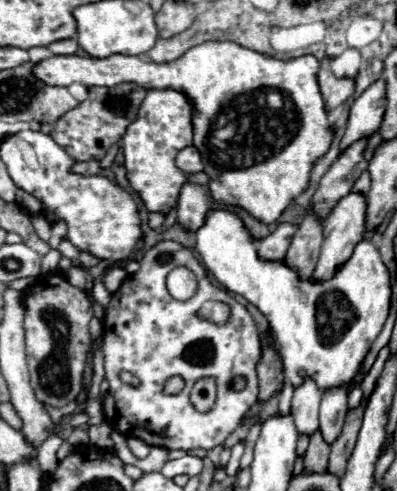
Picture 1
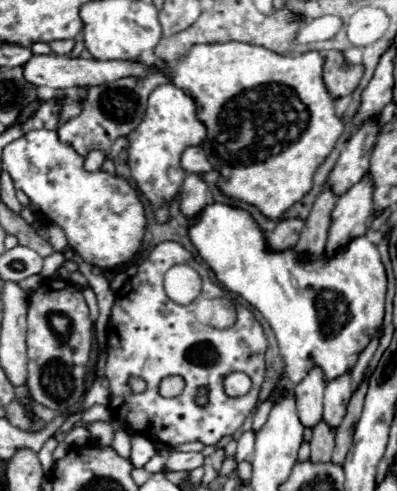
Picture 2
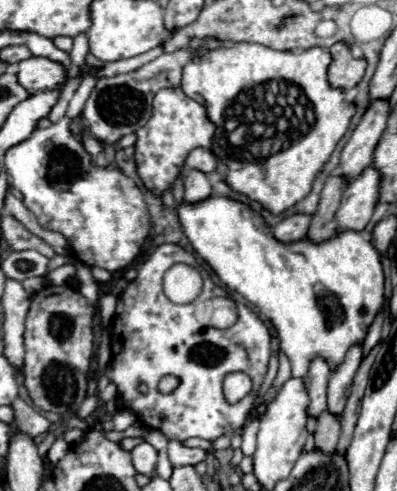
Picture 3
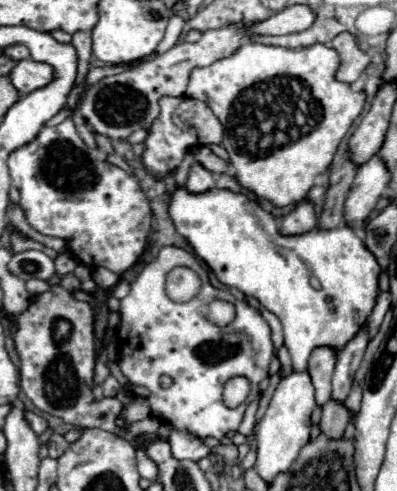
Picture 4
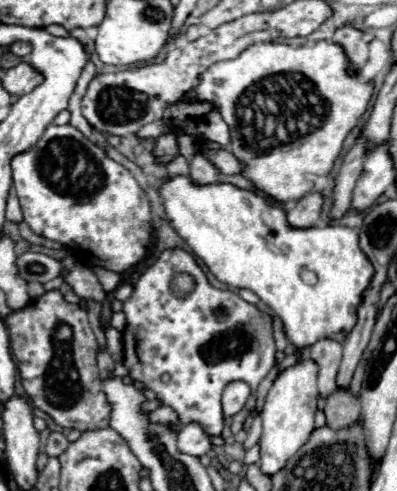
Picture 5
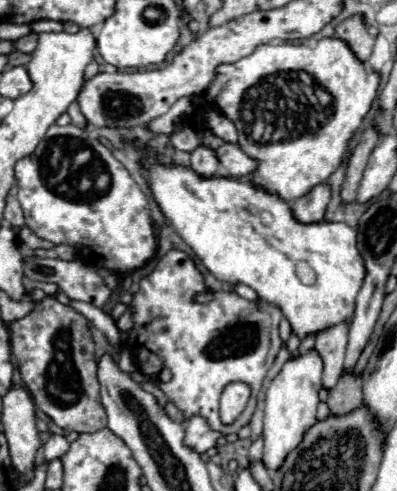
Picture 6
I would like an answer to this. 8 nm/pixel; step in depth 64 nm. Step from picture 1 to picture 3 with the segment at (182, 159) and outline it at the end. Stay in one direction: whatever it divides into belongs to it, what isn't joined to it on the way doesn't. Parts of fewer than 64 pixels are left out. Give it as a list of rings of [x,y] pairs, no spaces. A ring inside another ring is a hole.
[[[194,148],[186,158],[186,166],[194,168],[194,170],[202,170],[208,174],[208,172],[214,172],[218,164],[208,148]]]

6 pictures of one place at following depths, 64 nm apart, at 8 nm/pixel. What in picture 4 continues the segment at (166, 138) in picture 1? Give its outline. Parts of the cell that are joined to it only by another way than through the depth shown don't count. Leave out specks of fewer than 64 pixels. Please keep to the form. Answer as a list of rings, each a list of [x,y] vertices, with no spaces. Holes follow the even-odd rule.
[[[168,98],[160,100],[160,116],[150,124],[150,134],[146,138],[144,150],[144,164],[148,172],[154,176],[166,176],[170,170],[178,168],[184,158],[186,150],[192,150],[200,144],[222,144],[224,140],[224,126],[216,120],[216,114],[208,108],[208,104],[194,100],[194,98]]]

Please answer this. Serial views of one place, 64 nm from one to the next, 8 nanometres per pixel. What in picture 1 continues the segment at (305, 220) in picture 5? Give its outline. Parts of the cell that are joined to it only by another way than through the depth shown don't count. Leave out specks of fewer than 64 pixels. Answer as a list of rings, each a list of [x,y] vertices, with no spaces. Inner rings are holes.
[[[288,222],[278,224],[270,236],[258,240],[258,256],[262,260],[282,260],[290,248],[296,228],[298,228],[296,224],[288,224]]]

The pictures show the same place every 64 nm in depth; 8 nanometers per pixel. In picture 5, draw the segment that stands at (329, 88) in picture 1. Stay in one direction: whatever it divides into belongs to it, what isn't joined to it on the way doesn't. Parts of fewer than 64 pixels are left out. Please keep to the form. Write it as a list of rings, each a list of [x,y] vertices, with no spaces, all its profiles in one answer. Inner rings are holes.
[[[352,24],[340,26],[340,28],[336,30],[332,42],[340,44],[340,46],[344,48],[344,52],[346,52],[346,56],[350,58],[354,70],[360,70],[360,68],[366,64],[370,44],[368,44],[364,32],[358,30],[356,26],[352,26]]]

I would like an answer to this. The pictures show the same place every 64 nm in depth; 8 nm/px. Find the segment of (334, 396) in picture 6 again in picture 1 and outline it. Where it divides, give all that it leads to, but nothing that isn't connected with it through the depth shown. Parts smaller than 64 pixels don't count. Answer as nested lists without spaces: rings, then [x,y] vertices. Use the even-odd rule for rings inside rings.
[[[316,430],[310,436],[310,446],[304,456],[304,468],[310,472],[324,472],[328,468],[328,456],[330,456],[330,444],[324,440],[322,432]]]

